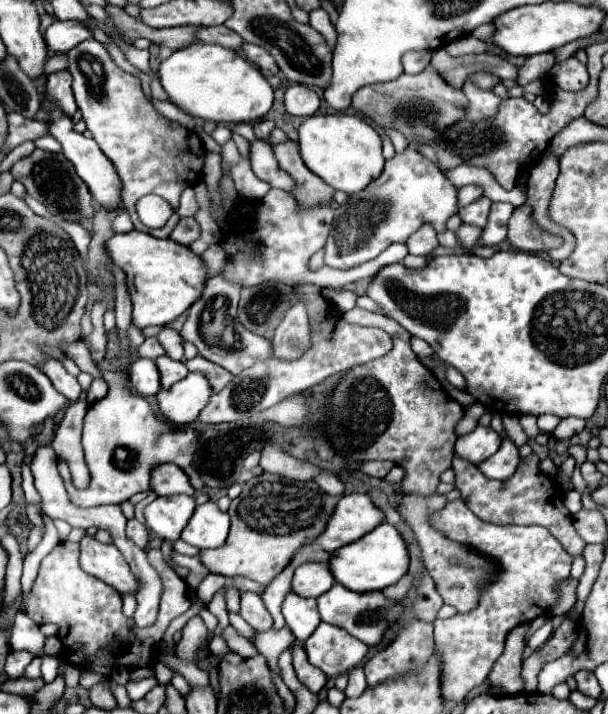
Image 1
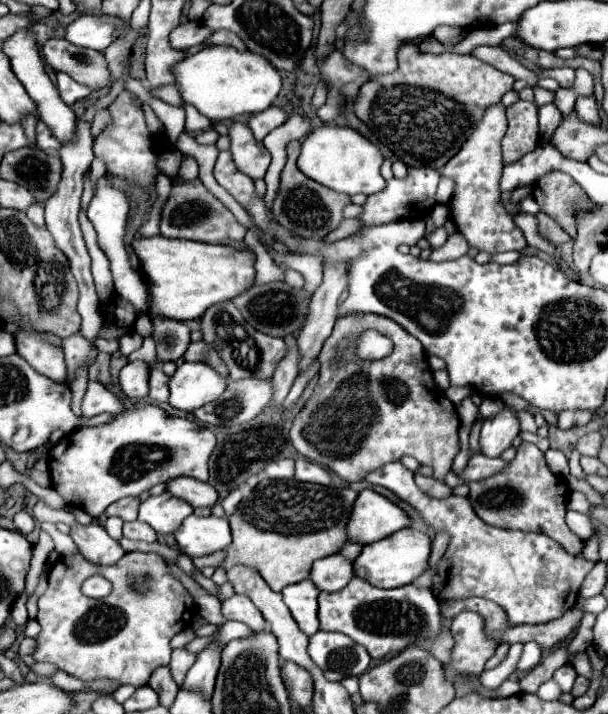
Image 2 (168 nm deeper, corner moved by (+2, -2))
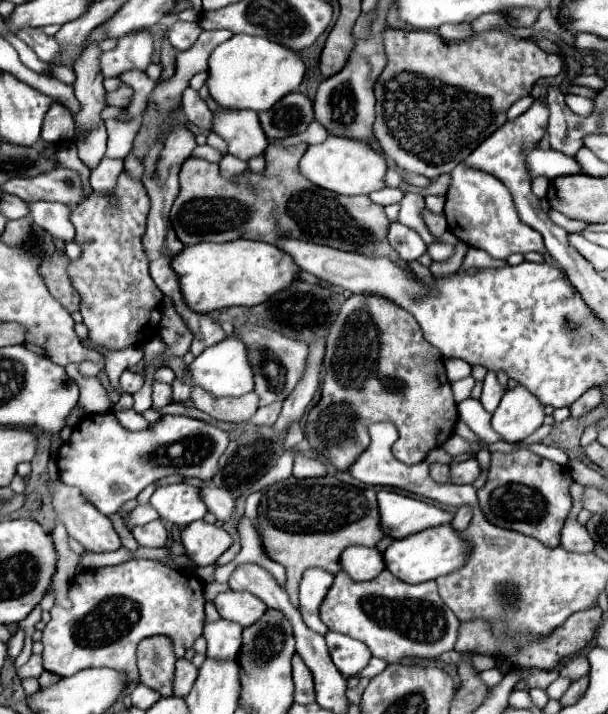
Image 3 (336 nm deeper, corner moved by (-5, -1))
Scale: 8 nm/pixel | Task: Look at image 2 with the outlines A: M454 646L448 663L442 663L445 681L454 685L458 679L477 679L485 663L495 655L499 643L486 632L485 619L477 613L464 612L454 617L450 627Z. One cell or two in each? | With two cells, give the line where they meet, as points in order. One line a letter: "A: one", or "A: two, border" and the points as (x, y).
A: one

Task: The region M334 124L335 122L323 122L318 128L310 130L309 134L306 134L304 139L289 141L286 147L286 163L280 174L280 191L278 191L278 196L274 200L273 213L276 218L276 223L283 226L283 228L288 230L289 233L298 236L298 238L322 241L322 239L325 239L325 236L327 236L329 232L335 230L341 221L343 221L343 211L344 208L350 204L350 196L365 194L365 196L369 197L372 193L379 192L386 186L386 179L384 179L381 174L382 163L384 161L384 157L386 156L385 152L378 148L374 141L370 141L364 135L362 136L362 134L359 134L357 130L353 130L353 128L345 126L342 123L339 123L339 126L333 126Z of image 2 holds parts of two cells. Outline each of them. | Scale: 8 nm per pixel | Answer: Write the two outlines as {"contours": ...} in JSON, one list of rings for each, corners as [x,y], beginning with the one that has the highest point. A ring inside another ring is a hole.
{"contours":[[[[323,122],[301,140],[301,153],[297,159],[299,170],[322,186],[349,197],[357,194],[369,197],[385,188],[386,179],[381,174],[385,152],[357,130],[342,123],[339,126],[333,126],[334,124],[335,122]]],[[[301,140],[289,141],[286,147],[286,163],[280,174],[280,191],[274,200],[273,213],[276,223],[298,238],[322,241],[343,221],[344,208],[350,204],[350,197],[335,192],[311,180],[297,167],[301,153]]]]}

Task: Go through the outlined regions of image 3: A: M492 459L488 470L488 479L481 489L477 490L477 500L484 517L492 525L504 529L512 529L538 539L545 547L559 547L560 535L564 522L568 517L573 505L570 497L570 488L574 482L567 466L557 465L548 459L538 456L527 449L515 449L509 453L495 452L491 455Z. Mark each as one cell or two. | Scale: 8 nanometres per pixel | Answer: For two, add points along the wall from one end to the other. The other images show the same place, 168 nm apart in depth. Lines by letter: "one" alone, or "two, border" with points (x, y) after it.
A: one

